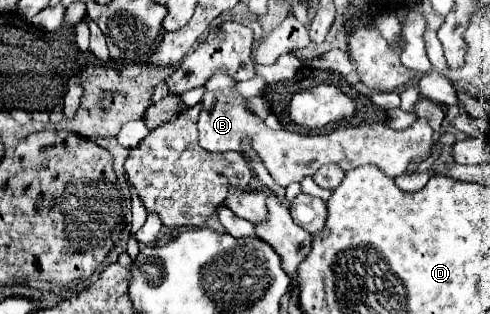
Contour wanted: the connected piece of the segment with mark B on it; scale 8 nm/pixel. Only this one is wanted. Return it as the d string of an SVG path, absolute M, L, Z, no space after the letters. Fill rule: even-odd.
M222 68L222 72L216 72L214 76L210 76L210 80L204 84L204 96L202 96L202 112L200 112L200 120L198 120L198 132L200 132L200 146L204 150L210 152L226 152L226 150L234 150L234 152L246 152L242 142L250 140L250 148L260 156L260 160L266 164L270 176L280 184L280 186L288 186L292 182L302 182L306 176L314 176L314 172L324 166L324 164L338 164L344 172L354 170L362 164L374 164L376 168L380 168L382 172L386 172L386 176L396 178L400 174L406 172L408 164L412 162L422 162L426 158L430 158L430 150L432 150L432 134L434 130L428 126L426 120L416 120L412 126L408 126L406 130L394 130L388 124L360 124L360 126L350 126L350 128L338 128L330 134L294 134L288 130L270 130L262 118L258 118L246 104L246 98L238 96L236 90L236 80L226 72L226 68Z

